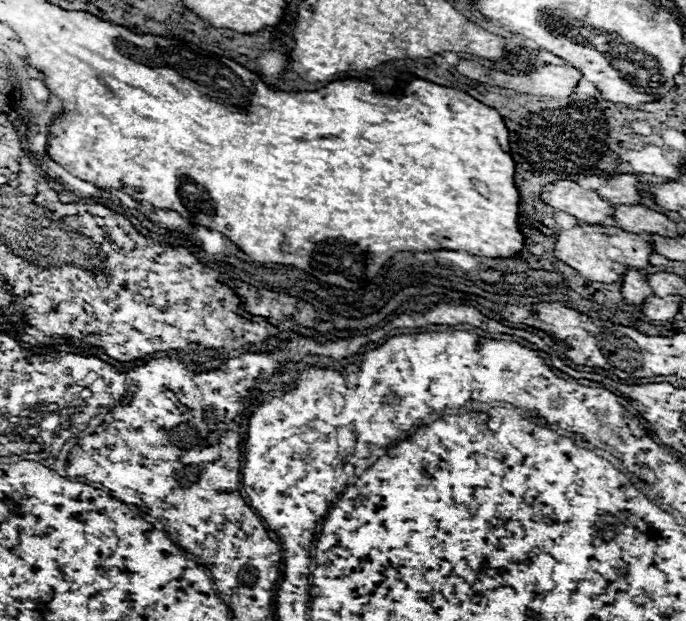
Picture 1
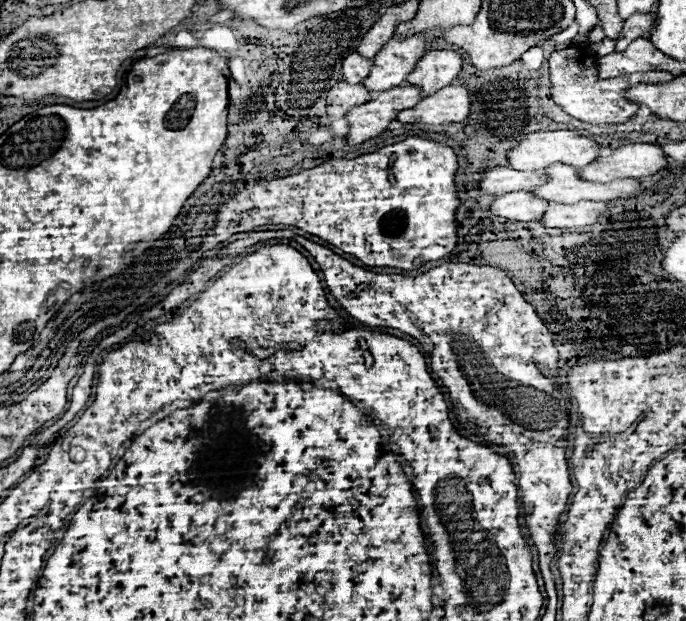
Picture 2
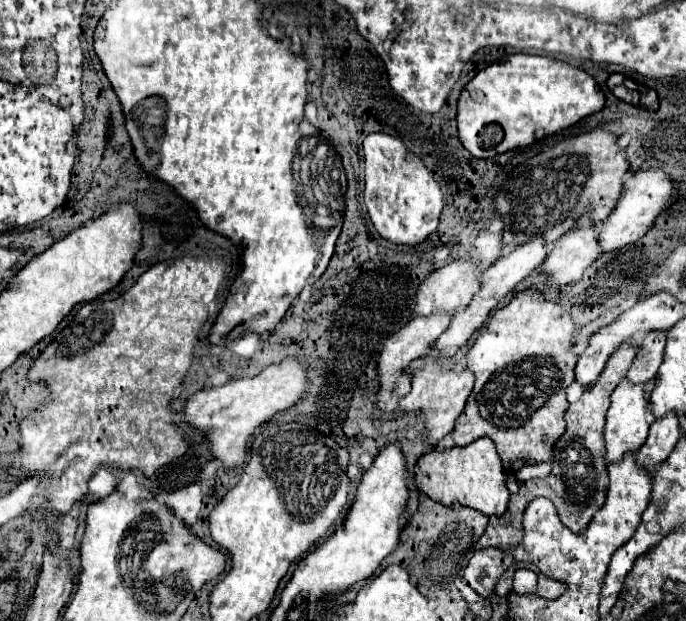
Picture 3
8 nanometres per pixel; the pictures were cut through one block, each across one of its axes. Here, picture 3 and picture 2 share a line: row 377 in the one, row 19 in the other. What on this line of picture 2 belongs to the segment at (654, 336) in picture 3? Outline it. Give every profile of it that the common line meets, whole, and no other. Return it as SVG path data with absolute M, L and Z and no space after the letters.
M636 12L632 14L622 32L620 32L620 38L618 38L618 44L616 44L616 50L622 52L628 48L628 44L634 40L634 38L640 38L640 36L646 36L652 32L652 26L654 26L654 16L650 12Z

